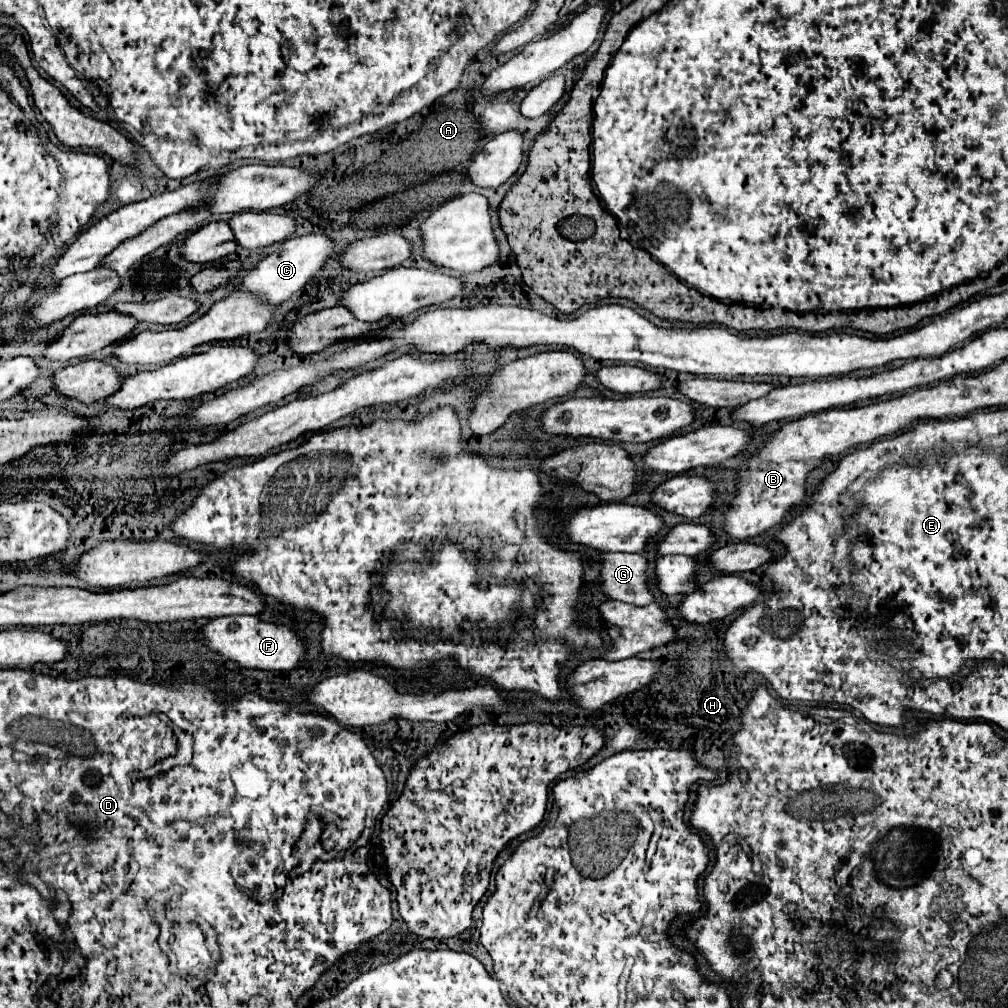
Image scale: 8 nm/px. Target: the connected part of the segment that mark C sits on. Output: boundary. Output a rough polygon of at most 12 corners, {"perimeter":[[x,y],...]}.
{"perimeter":[[321,232],[285,240],[243,278],[241,290],[281,304],[329,258]]}

